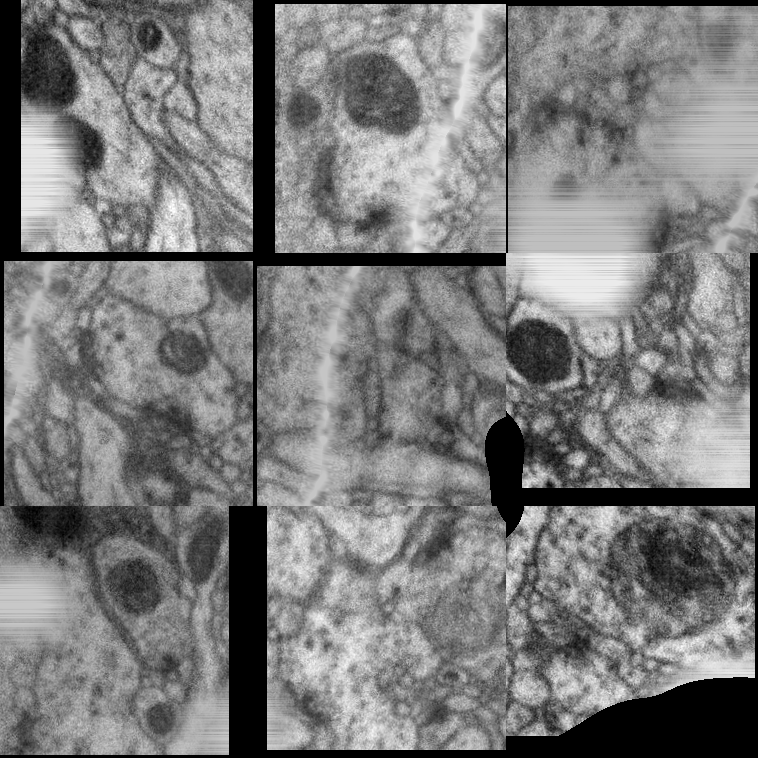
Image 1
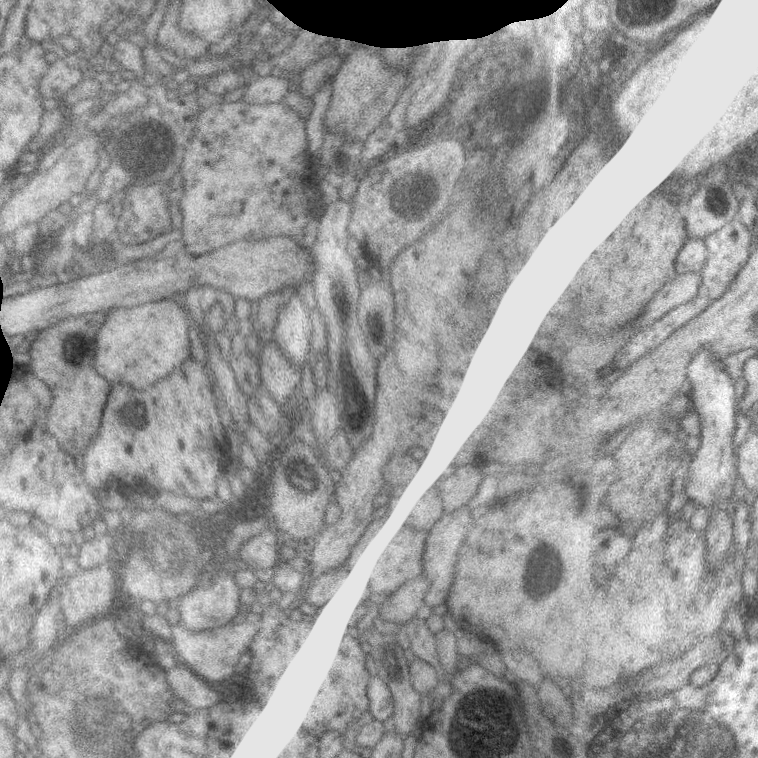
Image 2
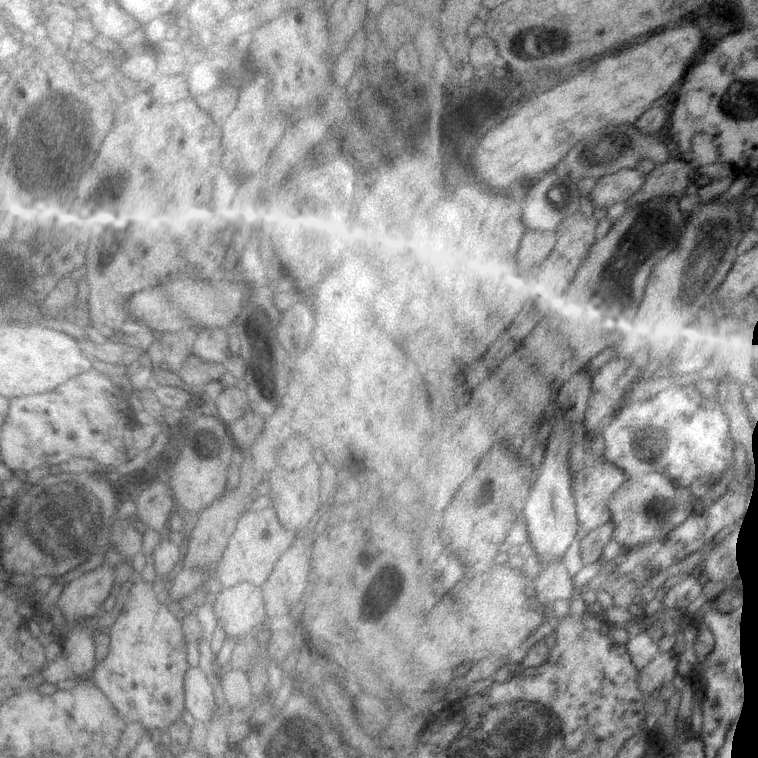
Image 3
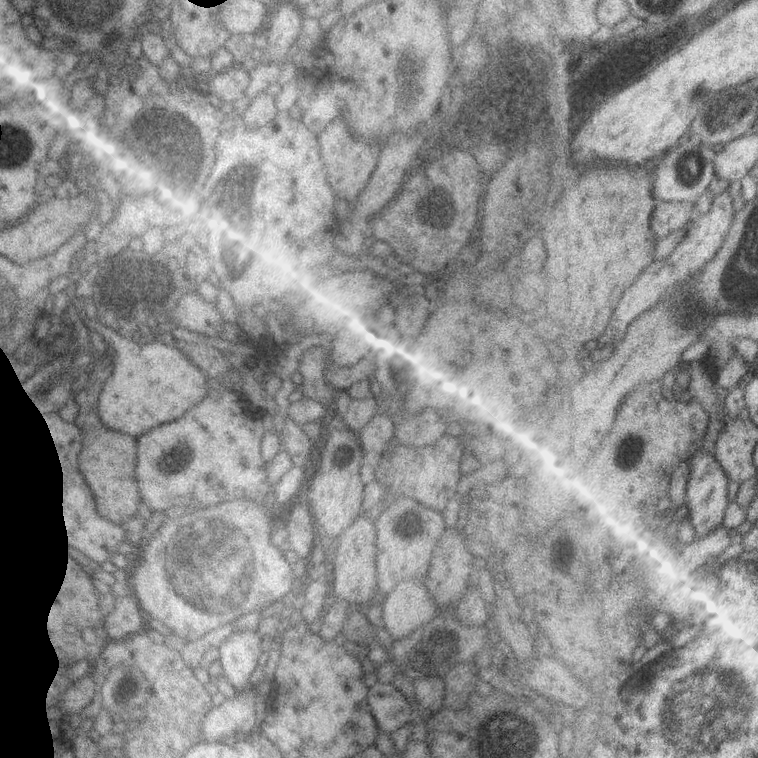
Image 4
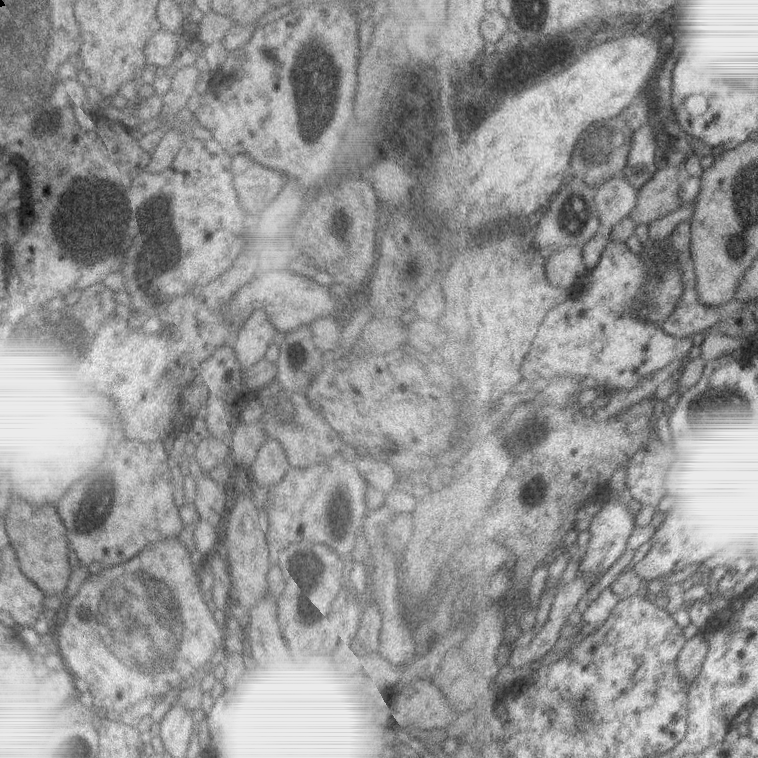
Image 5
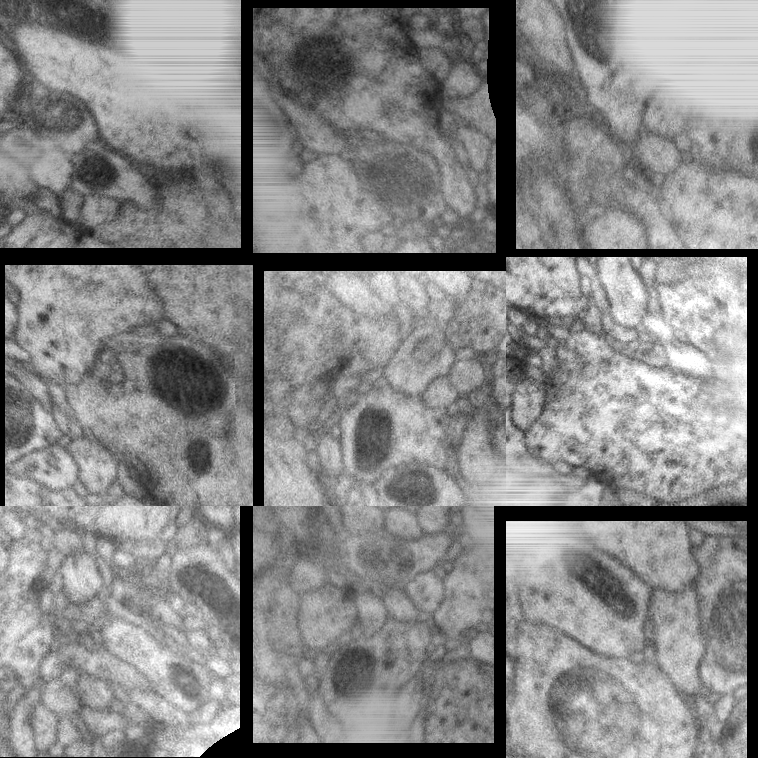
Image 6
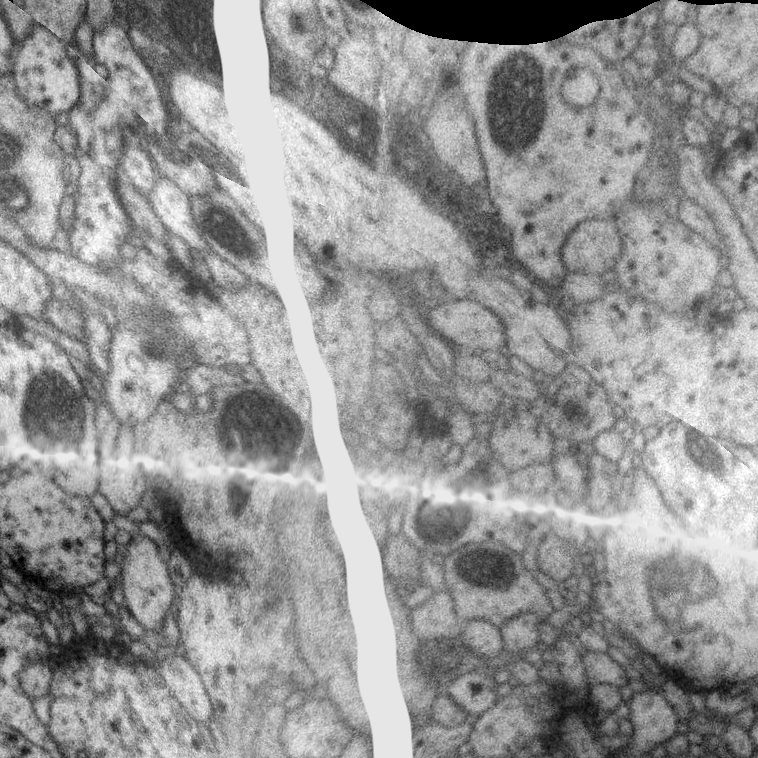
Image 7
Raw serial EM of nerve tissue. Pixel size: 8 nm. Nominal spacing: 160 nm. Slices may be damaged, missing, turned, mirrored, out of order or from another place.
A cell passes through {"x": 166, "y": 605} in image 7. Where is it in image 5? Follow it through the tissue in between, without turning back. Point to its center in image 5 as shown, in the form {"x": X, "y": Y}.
{"x": 612, "y": 528}

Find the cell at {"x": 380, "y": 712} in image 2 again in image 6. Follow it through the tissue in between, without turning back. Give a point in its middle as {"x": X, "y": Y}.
{"x": 427, "y": 591}

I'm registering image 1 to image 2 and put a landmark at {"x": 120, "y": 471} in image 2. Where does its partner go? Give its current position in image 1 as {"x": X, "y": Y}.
{"x": 188, "y": 404}

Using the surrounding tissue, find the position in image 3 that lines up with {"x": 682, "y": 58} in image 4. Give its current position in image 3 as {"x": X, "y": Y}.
{"x": 547, "y": 106}

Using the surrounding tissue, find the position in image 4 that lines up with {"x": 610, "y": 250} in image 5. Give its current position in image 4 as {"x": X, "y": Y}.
{"x": 712, "y": 219}

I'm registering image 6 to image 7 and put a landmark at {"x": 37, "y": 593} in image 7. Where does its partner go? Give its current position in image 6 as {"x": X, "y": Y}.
{"x": 527, "y": 339}

